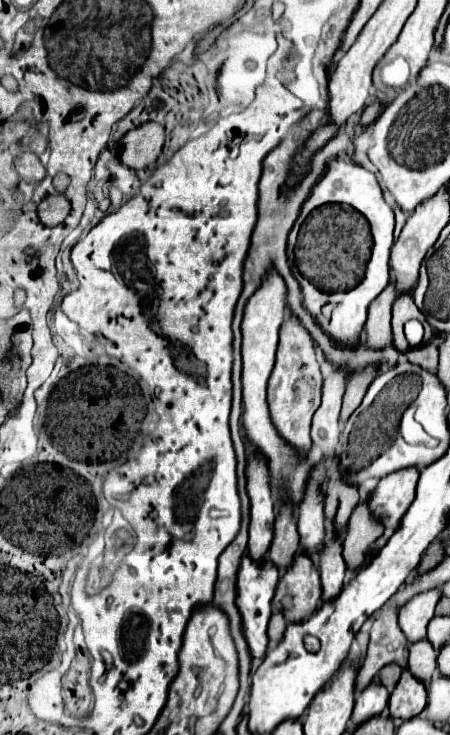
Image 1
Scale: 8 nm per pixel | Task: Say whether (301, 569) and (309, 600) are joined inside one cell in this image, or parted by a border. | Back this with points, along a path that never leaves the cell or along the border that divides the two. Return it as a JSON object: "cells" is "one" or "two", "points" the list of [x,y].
{"cells":"one","points":[[305,586]]}

